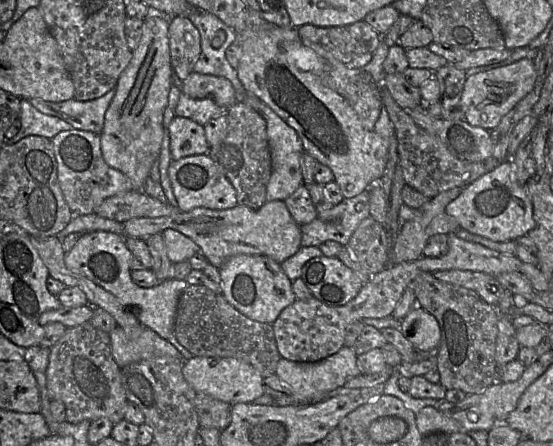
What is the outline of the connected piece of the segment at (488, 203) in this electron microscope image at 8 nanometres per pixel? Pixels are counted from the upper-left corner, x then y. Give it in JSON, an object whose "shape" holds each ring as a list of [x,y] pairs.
{"shape":[[[505,160],[466,186],[457,198],[447,205],[446,213],[453,217],[462,229],[496,242],[515,241],[535,227],[531,198],[526,187],[517,182],[512,160]]]}

